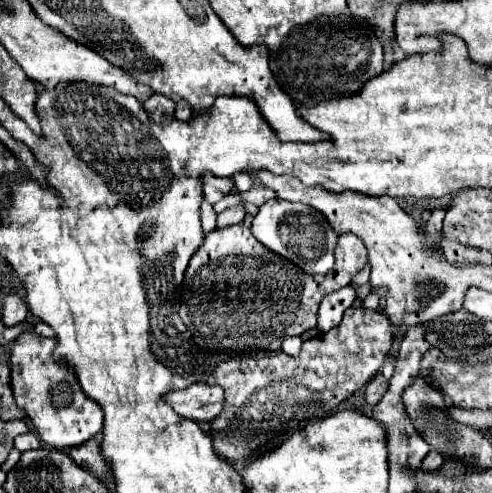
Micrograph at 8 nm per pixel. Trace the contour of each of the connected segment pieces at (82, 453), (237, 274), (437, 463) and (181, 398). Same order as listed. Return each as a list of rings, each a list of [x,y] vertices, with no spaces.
[[[97,433],[93,441],[85,441],[85,445],[75,445],[75,449],[67,449],[69,455],[77,461],[77,465],[87,469],[95,477],[105,477],[111,471],[101,455],[101,439],[103,439],[101,433]]]
[[[245,217],[243,223],[215,229],[205,235],[203,245],[195,251],[181,285],[181,307],[179,317],[199,339],[201,351],[205,351],[213,361],[221,363],[231,357],[255,357],[257,353],[275,353],[281,349],[283,337],[289,335],[303,335],[305,331],[317,325],[317,309],[321,299],[337,291],[353,279],[357,271],[367,265],[367,249],[363,241],[355,235],[343,235],[335,247],[335,267],[327,275],[307,275],[297,265],[287,261],[285,257],[275,255],[267,247],[263,247],[249,229],[249,219]]]
[[[429,451],[425,457],[423,457],[423,461],[421,461],[421,469],[425,469],[425,471],[433,471],[433,469],[439,469],[441,465],[443,465],[443,455],[441,453],[437,453],[437,451]]]
[[[205,383],[191,385],[187,389],[177,389],[165,393],[165,401],[181,415],[193,421],[211,421],[223,409],[223,389]]]

